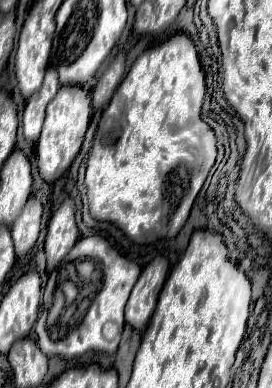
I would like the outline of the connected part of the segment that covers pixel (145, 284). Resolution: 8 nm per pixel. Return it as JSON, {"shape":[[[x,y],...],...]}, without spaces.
{"shape":[[[156,256],[140,274],[130,300],[126,304],[126,322],[142,332],[148,326],[148,320],[156,308],[158,294],[168,276],[168,260],[164,256]]]}

